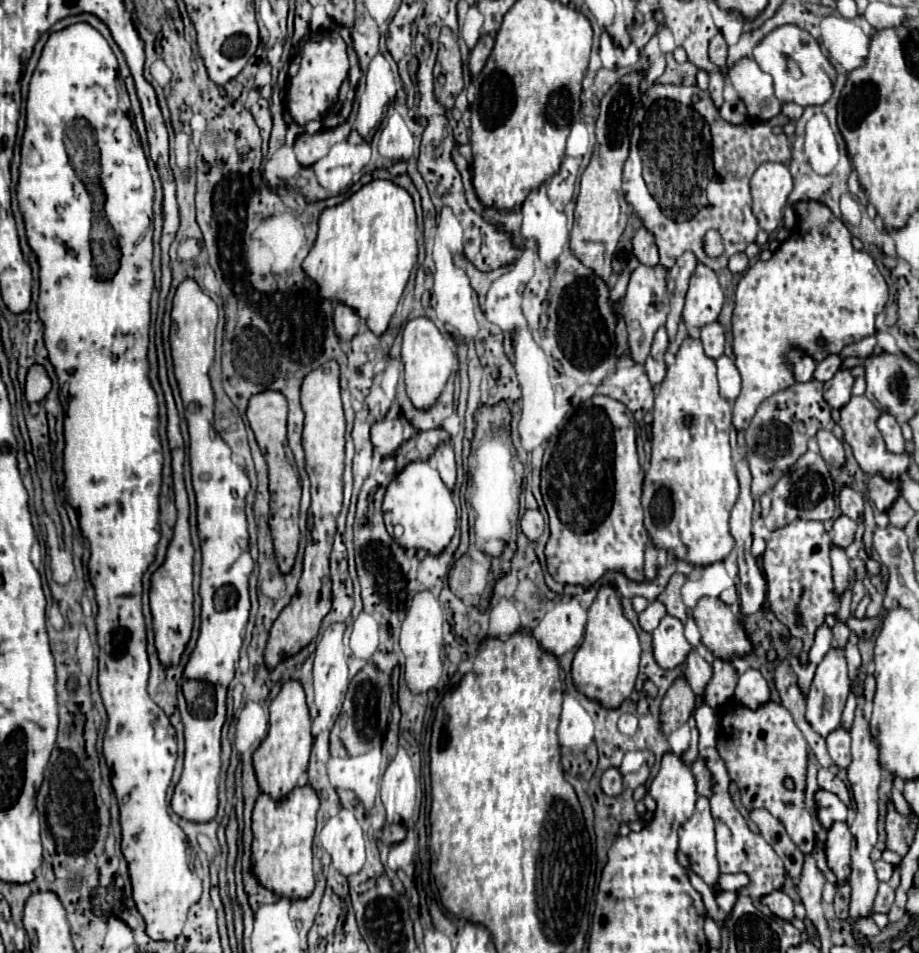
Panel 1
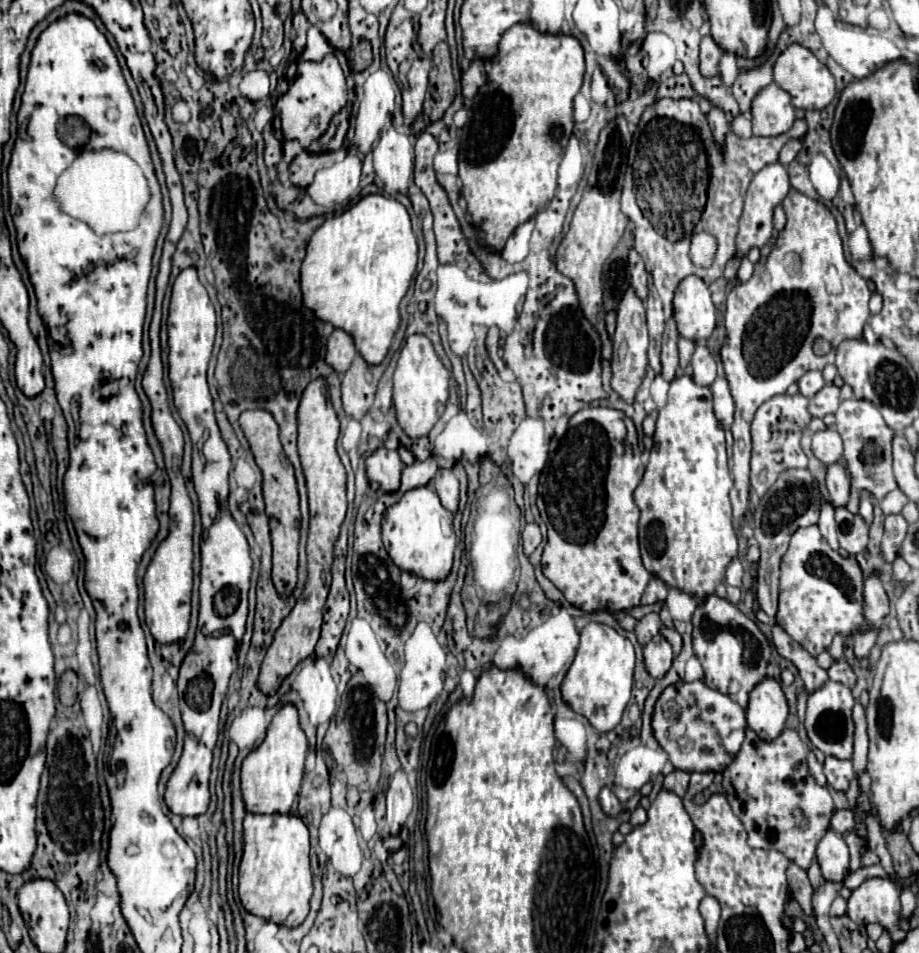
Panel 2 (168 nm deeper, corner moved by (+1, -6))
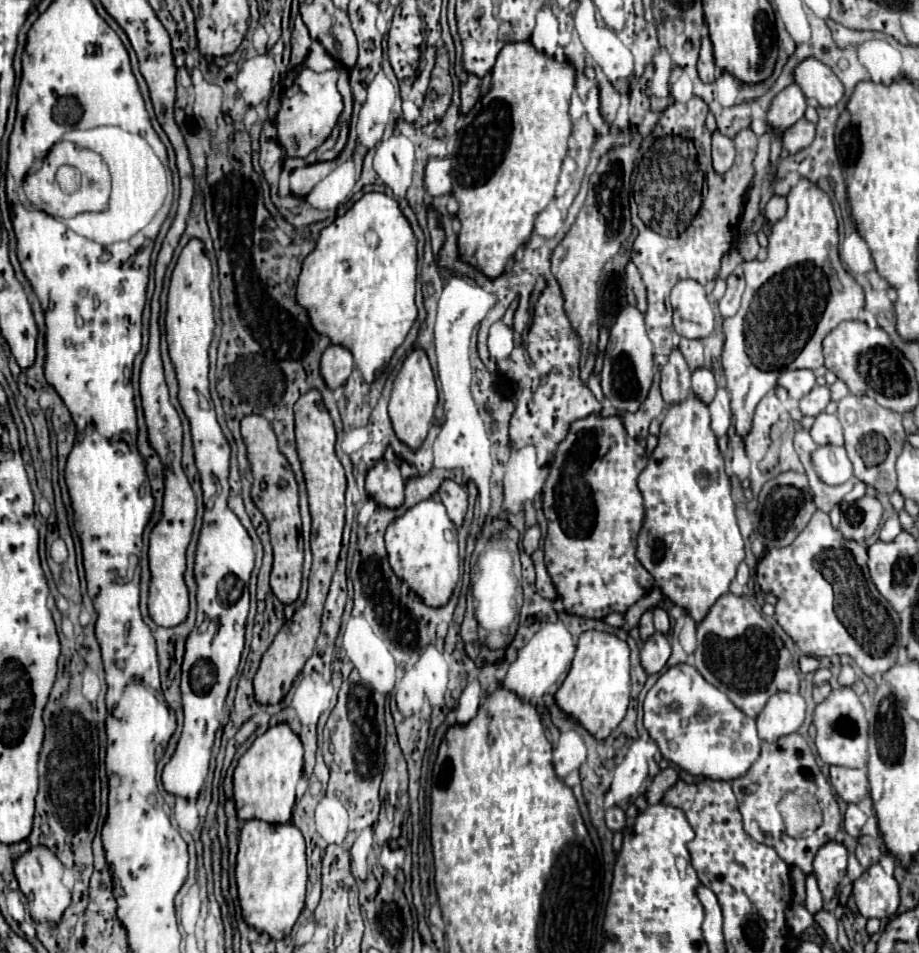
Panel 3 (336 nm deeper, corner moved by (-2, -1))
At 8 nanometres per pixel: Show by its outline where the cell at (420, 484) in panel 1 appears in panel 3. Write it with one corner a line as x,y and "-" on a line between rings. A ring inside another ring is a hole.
430,497
398,517
386,531
386,549
392,571
400,581
408,583
410,591
416,593
422,603
430,607
442,607
450,601
460,579
458,539
456,527
438,497

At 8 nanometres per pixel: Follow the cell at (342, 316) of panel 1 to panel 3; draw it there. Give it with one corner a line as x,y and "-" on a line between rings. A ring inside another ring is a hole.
330,345
320,361
320,371
322,377
326,379
326,385
334,391
338,387
342,387
346,383
346,379
350,377
354,367
352,355
348,349
340,347
340,345

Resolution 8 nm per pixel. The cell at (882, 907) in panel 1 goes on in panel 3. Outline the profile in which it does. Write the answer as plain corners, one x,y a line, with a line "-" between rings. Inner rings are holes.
876,863
864,871
864,875
854,881
852,891
858,911
868,919
888,919
896,915
900,905
900,893
898,883
894,877
886,875
884,869

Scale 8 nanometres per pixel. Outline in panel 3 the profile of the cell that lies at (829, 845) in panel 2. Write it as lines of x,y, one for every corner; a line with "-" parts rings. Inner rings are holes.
830,841
824,847
820,847
814,859
814,875
818,879
818,887
822,891
824,901
830,901
836,895
838,885
846,877
846,865
848,851
844,845

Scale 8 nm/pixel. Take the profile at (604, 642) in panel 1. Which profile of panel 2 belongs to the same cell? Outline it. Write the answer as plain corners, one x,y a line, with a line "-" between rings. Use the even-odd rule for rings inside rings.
589,622
581,630
581,644
577,656
561,684
565,702
579,714
583,714
591,726
599,732
613,730
623,716
623,710
631,698
635,668
635,650
629,638
605,626
601,622

